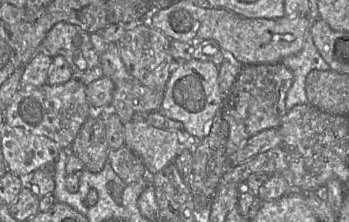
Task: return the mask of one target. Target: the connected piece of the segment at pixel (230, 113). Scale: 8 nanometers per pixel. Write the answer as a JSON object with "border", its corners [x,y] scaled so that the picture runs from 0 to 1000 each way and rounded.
{"border":[[[794,279],[794,284],[782,284],[782,288],[713,288],[713,293],[696,293],[691,302],[688,324],[662,396],[656,428],[648,437],[645,450],[639,450],[636,482],[633,482],[633,518],[656,559],[656,608],[653,608],[653,631],[650,631],[650,649],[648,649],[648,694],[650,694],[650,707],[656,721],[656,748],[662,748],[659,707],[670,689],[679,685],[679,676],[708,635],[708,626],[713,626],[725,608],[731,608],[754,586],[802,572],[802,563],[822,509],[822,491],[817,477],[817,446],[822,432],[822,414],[840,374],[840,360],[842,360],[840,324],[828,306],[822,306],[808,279]]]}

